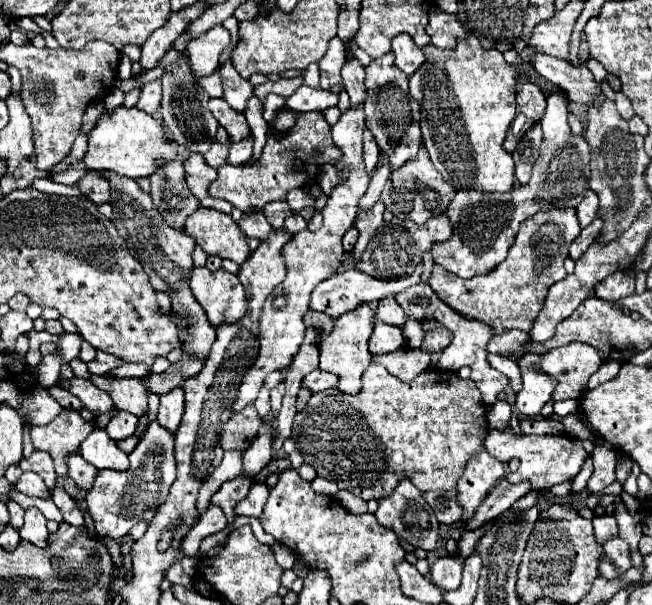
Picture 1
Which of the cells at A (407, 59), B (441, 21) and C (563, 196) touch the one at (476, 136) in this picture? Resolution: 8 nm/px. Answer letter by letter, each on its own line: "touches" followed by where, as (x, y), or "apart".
A: touches (421, 63)
B: touches (448, 48)
C: touches (486, 190)

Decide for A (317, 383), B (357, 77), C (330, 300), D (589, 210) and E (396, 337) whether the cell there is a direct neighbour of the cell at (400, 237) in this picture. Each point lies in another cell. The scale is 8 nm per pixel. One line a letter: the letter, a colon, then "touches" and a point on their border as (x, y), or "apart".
A: apart
B: apart
C: touches (387, 278)
D: apart
E: apart

